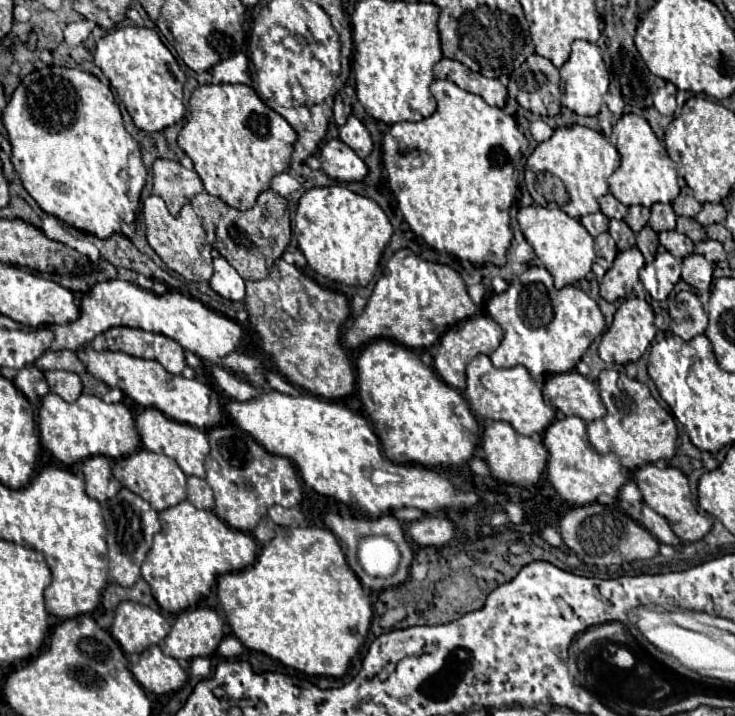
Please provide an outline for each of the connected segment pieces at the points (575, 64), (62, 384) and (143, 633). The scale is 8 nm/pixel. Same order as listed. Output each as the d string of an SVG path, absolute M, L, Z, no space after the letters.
M574 41L572 55L560 69L562 77L562 105L576 115L598 115L604 105L604 95L608 91L608 69L602 61L600 49L590 41Z
M46 371L44 375L50 385L50 391L60 395L64 401L72 403L80 397L82 383L76 373L72 373L72 371Z
M122 601L110 629L112 637L126 653L142 653L150 645L158 645L170 633L170 623L154 609Z

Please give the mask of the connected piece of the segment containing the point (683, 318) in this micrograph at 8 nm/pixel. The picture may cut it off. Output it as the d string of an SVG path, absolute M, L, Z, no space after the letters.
M680 291L672 301L669 301L668 313L672 319L670 330L674 335L682 337L684 341L690 341L696 335L702 335L706 331L706 327L708 327L708 315L706 315L700 299L692 291Z

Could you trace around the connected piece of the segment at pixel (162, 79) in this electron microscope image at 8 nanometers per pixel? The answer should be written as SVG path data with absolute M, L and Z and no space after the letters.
M138 25L114 29L96 43L94 63L110 79L110 85L116 89L138 129L150 133L162 131L184 117L184 71L154 29Z

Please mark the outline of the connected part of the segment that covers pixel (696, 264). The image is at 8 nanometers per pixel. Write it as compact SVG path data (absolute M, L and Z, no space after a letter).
M690 255L682 261L682 279L700 291L710 287L712 271L714 271L714 265L708 263L702 255Z

